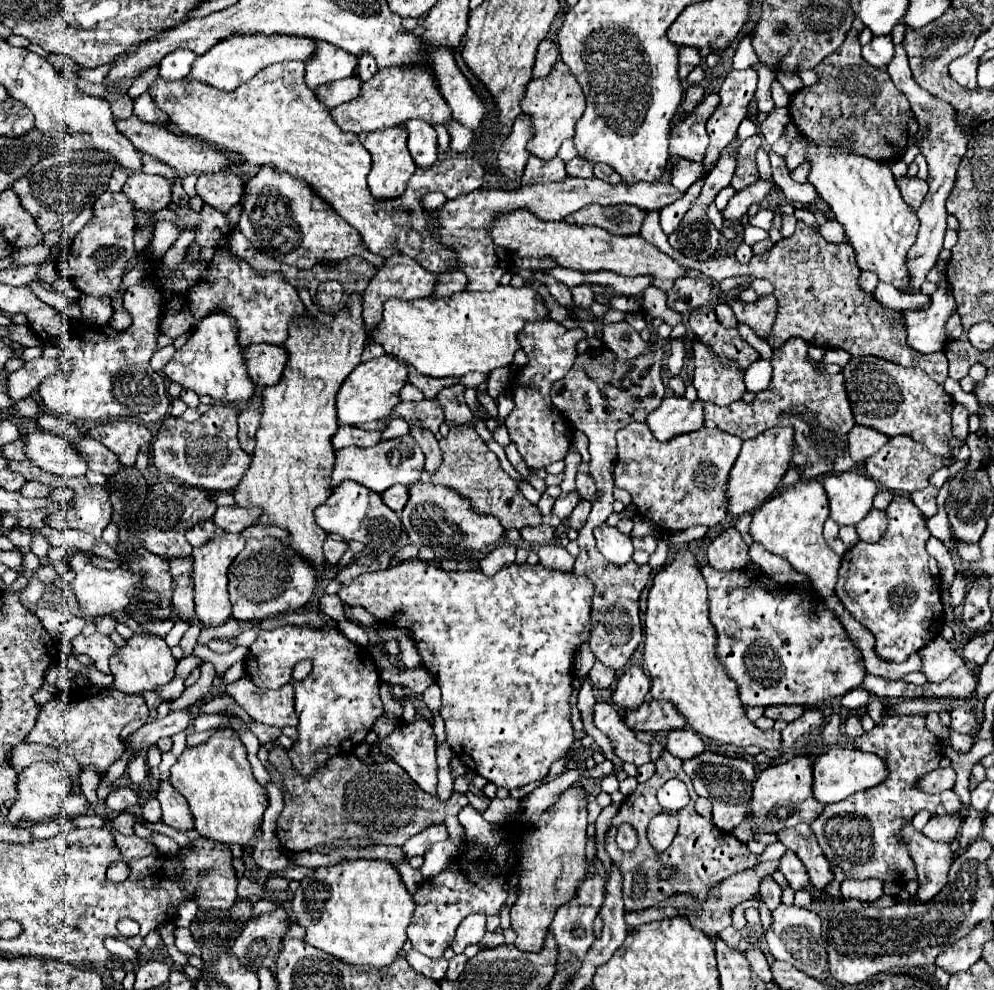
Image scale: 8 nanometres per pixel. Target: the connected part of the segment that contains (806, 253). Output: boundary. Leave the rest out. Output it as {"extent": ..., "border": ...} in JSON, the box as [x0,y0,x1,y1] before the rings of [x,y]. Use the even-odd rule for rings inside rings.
{"extent":[698,222,948,384],"border":[[[798,222],[792,238],[782,238],[768,252],[752,256],[748,266],[740,266],[734,256],[720,256],[700,262],[698,270],[712,280],[724,280],[742,274],[770,280],[776,288],[774,296],[780,310],[778,344],[784,344],[788,338],[798,336],[804,338],[808,344],[814,342],[814,346],[848,350],[852,356],[876,356],[904,368],[920,366],[932,380],[944,384],[944,380],[948,378],[948,360],[944,352],[922,354],[910,348],[906,344],[902,312],[884,308],[872,294],[866,294],[858,284],[860,268],[856,264],[854,250],[848,248],[848,254],[844,256],[842,244],[840,258],[838,248],[840,246],[832,246],[830,252],[830,244],[826,240],[814,240],[814,232]],[[798,240],[806,240],[806,248]]]}

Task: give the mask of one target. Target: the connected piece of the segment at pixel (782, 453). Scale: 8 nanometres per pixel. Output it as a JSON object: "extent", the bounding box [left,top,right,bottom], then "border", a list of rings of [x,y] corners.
{"extent":[728,428,794,514],"border":[[[770,428],[770,430],[764,430],[760,436],[746,440],[730,472],[728,510],[736,514],[746,514],[762,506],[772,496],[772,492],[778,488],[784,474],[788,472],[792,464],[792,452],[794,452],[794,430],[792,428]]]}

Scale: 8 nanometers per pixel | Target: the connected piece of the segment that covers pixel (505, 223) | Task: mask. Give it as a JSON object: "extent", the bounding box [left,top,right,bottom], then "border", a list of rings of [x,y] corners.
{"extent":[490,208,686,280],"border":[[[518,208],[518,212],[508,212],[508,216],[500,216],[496,224],[492,224],[490,236],[500,248],[512,252],[514,256],[530,256],[544,258],[550,256],[564,268],[580,270],[580,272],[600,272],[612,270],[620,276],[652,276],[662,280],[678,280],[686,276],[686,268],[676,260],[660,252],[656,246],[646,242],[642,236],[612,236],[600,226],[576,226],[568,222],[542,222],[532,216],[526,208]]]}

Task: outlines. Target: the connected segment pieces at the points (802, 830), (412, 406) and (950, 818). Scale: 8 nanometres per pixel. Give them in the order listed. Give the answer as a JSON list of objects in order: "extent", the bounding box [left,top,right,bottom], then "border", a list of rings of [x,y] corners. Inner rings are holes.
[{"extent":[778,824,834,890],"border":[[[796,824],[794,828],[786,828],[778,832],[778,838],[788,850],[792,850],[802,860],[812,878],[814,888],[824,890],[834,880],[828,868],[828,860],[824,858],[822,848],[818,846],[816,836],[808,824]]]},{"extent":[386,400,444,434],"border":[[[422,400],[422,402],[400,402],[392,416],[386,418],[386,422],[394,416],[402,416],[408,422],[408,432],[418,424],[424,430],[430,430],[432,434],[438,432],[440,424],[444,422],[444,410],[438,404],[438,400]]]},{"extent":[922,814,960,842],"border":[[[934,814],[928,824],[922,828],[922,834],[928,836],[930,840],[940,840],[940,842],[952,842],[958,834],[960,828],[960,814]]]}]

